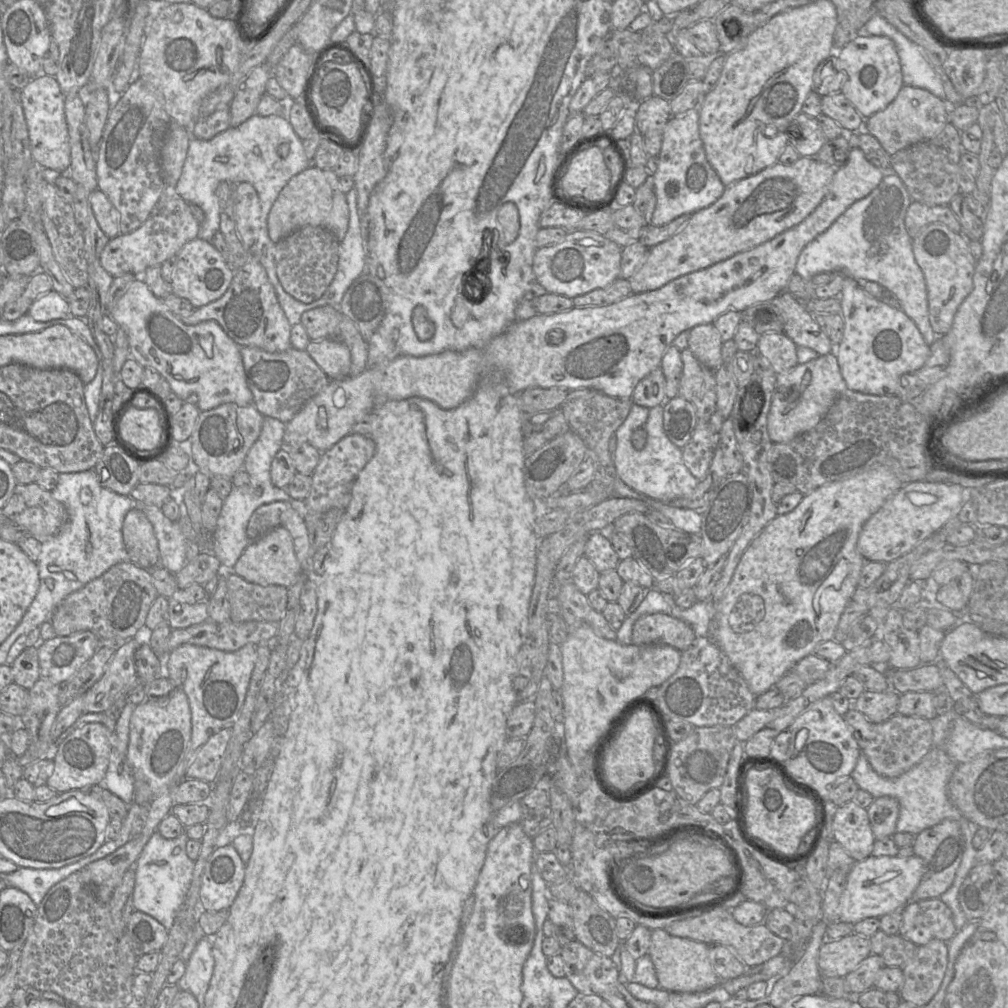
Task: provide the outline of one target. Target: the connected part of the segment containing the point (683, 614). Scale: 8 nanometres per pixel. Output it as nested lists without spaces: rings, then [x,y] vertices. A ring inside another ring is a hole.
[[[663,593],[663,598],[670,606],[670,616],[688,623],[696,637],[707,637],[710,634],[710,621],[713,617],[713,605],[710,600],[696,601],[691,607],[682,609],[675,604],[675,596]]]

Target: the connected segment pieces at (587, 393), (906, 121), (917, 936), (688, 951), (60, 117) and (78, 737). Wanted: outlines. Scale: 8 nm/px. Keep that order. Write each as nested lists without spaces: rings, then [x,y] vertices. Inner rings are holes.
[[[577,389],[568,392],[564,403],[558,409],[563,412],[570,430],[582,438],[589,451],[588,456],[594,461],[594,478],[584,490],[598,500],[619,497],[614,493],[614,482],[619,476],[609,450],[609,441],[626,420],[632,404],[632,399],[610,397],[595,389]]]
[[[905,86],[896,98],[882,111],[867,118],[866,127],[887,151],[893,155],[918,142],[937,136],[949,122],[949,105],[928,90]]]
[[[939,898],[908,902],[901,910],[902,923],[899,934],[916,945],[939,939],[948,942],[957,932],[950,908]]]
[[[662,928],[651,930],[647,954],[653,962],[659,987],[669,992],[694,993],[709,990],[720,984],[720,979],[710,962],[710,947],[703,942],[672,936]]]
[[[44,75],[32,79],[21,91],[23,107],[31,146],[31,157],[41,168],[67,173],[70,167],[70,144],[65,118],[65,95],[54,76]]]
[[[88,723],[75,730],[58,747],[53,759],[54,771],[46,781],[46,785],[58,791],[67,792],[102,783],[111,753],[111,735],[104,724]]]

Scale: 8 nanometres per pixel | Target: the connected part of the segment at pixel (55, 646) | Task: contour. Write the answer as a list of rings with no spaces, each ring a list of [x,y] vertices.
[[[91,631],[46,640],[38,647],[41,677],[57,684],[67,681],[94,655],[100,642]]]

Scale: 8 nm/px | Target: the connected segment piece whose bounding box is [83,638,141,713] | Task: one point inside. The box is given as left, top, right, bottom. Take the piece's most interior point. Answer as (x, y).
(120, 672)

